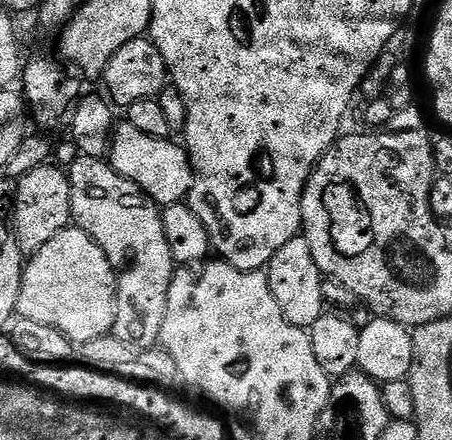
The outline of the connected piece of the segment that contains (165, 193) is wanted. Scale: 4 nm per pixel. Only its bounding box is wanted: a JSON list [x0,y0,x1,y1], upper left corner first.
[108,120,194,207]

